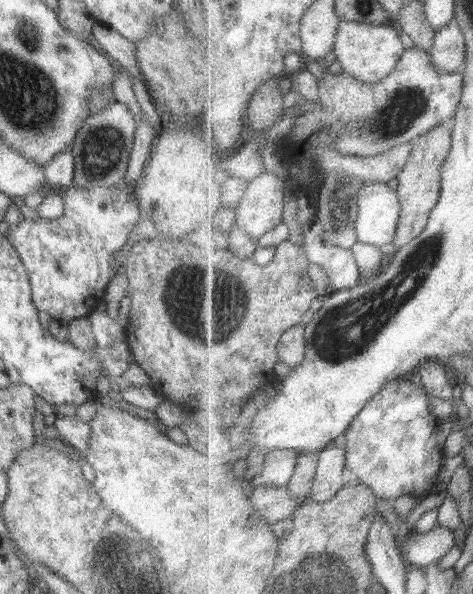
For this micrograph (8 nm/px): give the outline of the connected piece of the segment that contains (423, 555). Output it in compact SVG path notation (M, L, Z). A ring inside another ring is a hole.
M442 526L427 534L411 531L399 539L399 548L405 560L413 566L431 566L445 558L455 545L457 545L455 532L451 528Z

